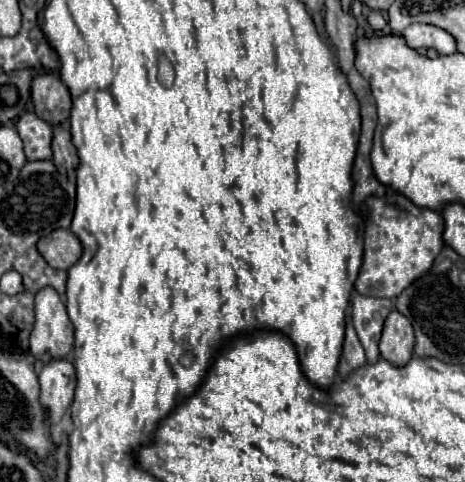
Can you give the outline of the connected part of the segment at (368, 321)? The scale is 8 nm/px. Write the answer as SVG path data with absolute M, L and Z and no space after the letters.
M357 293L351 301L351 321L357 331L357 337L365 349L367 363L373 365L379 361L379 339L387 315L395 309L391 299L379 299Z

